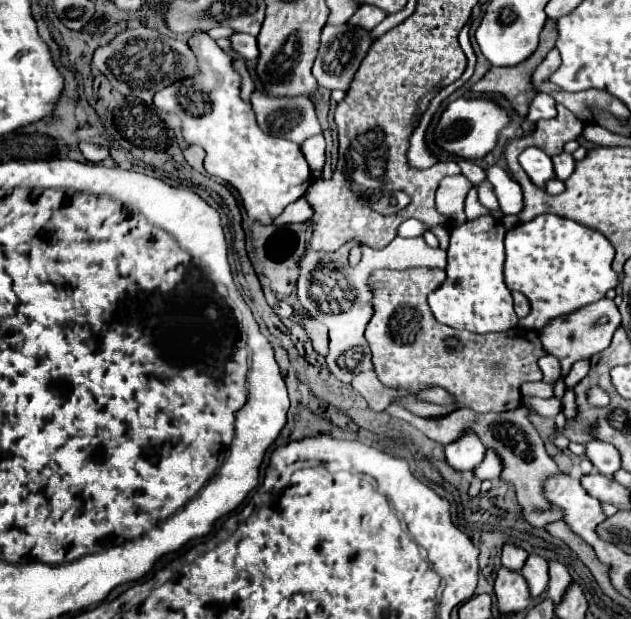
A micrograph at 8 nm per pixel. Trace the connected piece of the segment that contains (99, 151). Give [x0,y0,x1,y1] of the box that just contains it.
[79,143,109,163]

